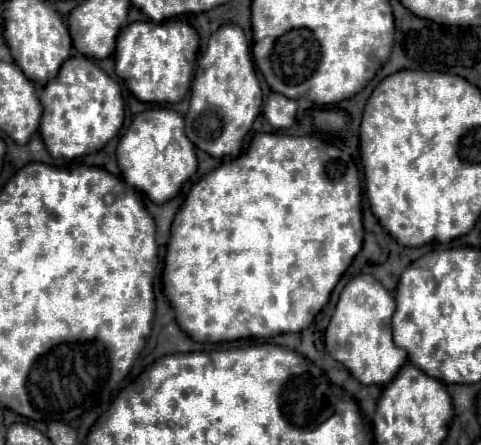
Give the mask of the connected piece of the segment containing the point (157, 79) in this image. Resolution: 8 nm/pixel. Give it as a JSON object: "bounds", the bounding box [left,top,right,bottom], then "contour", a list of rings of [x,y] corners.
{"bounds":[115,19,199,104],"contour":[[[169,19],[163,24],[157,22],[133,22],[125,26],[117,38],[117,52],[115,52],[115,74],[127,84],[127,88],[141,100],[141,102],[167,102],[175,104],[185,98],[189,92],[195,71],[199,51],[199,36],[195,28],[180,19]]]}

